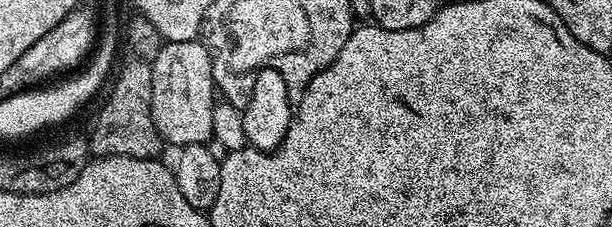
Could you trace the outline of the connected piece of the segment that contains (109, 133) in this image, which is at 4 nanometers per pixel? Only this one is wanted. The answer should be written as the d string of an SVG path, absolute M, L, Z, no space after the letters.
M130 60L130 63L118 74L98 119L94 122L94 131L90 134L88 150L99 158L122 156L125 160L154 160L164 149L162 137L158 135L156 124L152 120L152 72L153 65L148 62Z

